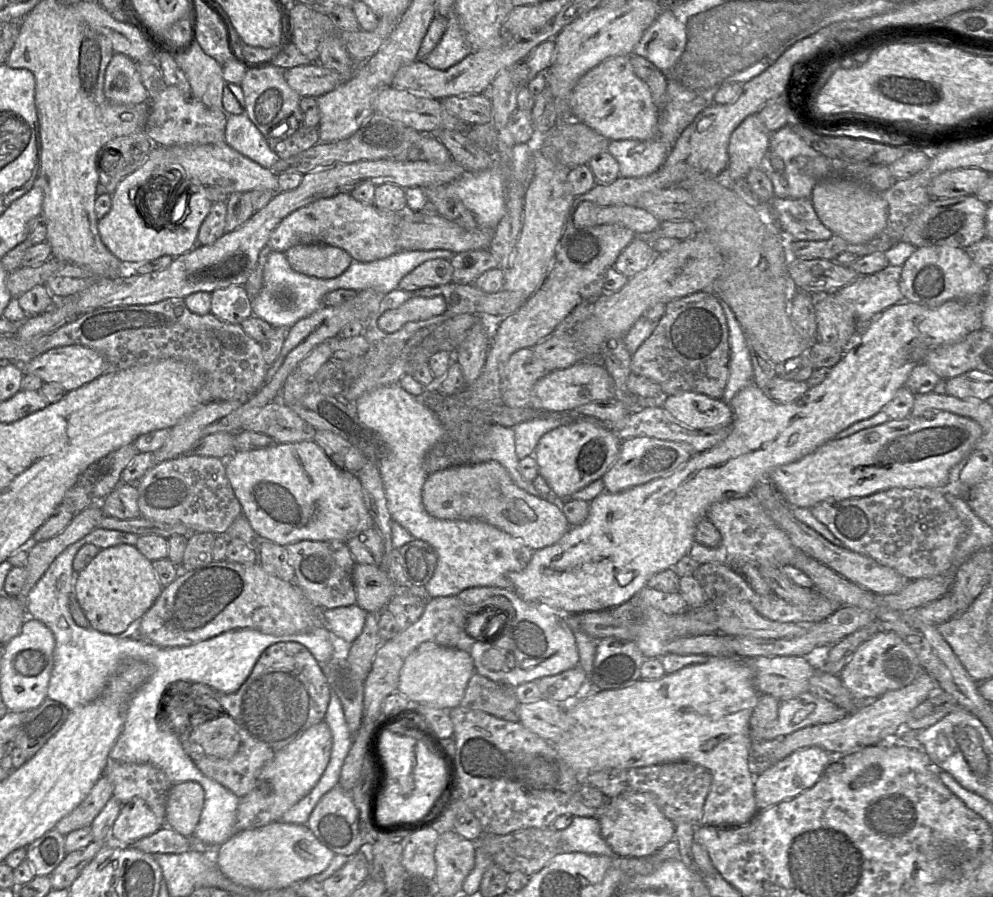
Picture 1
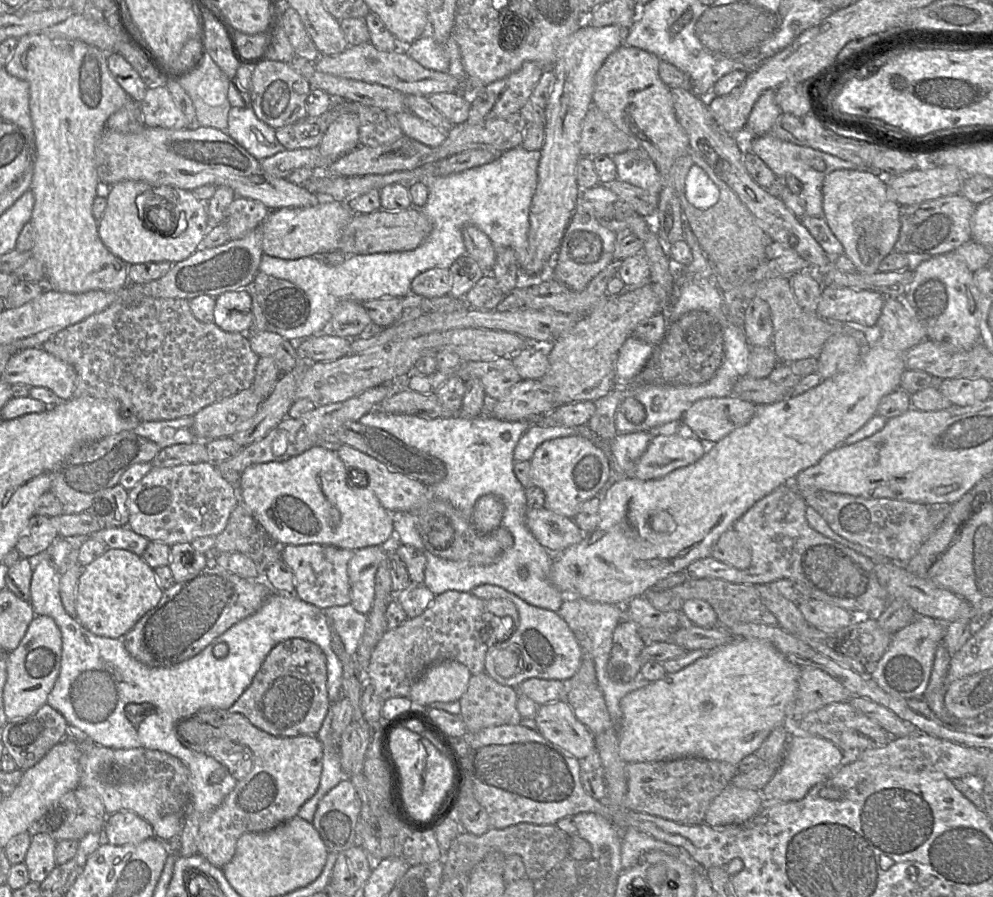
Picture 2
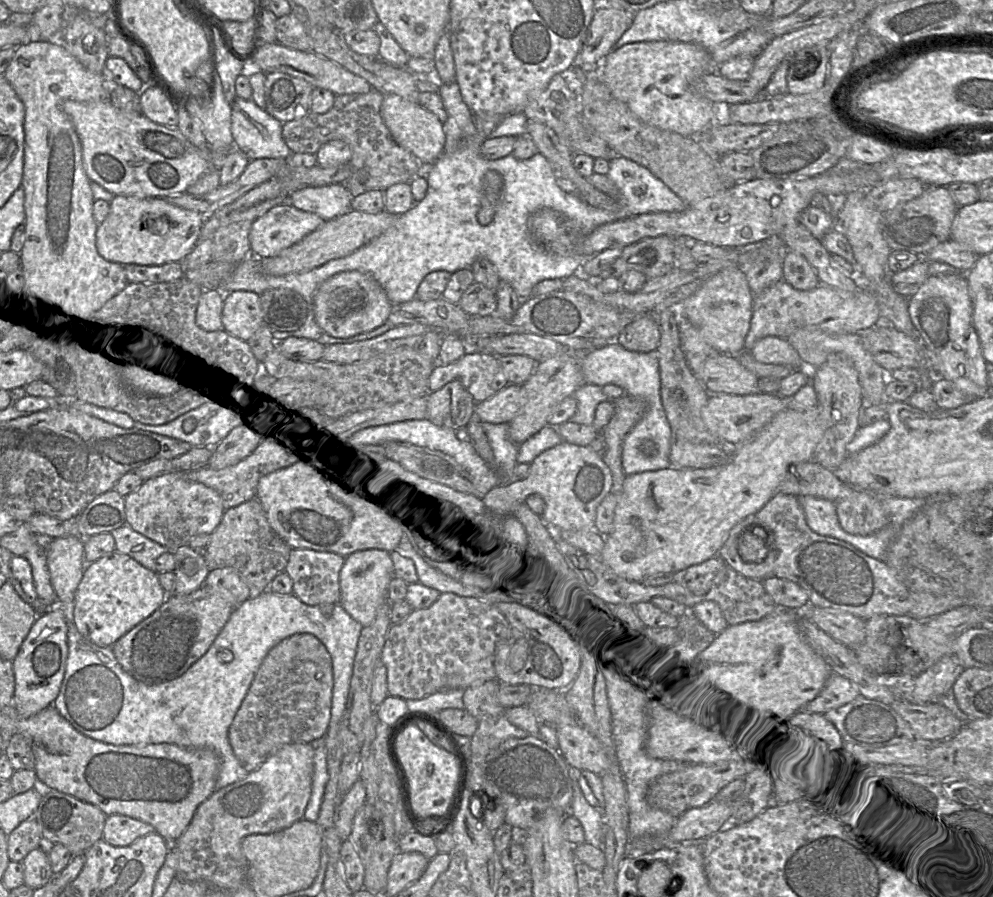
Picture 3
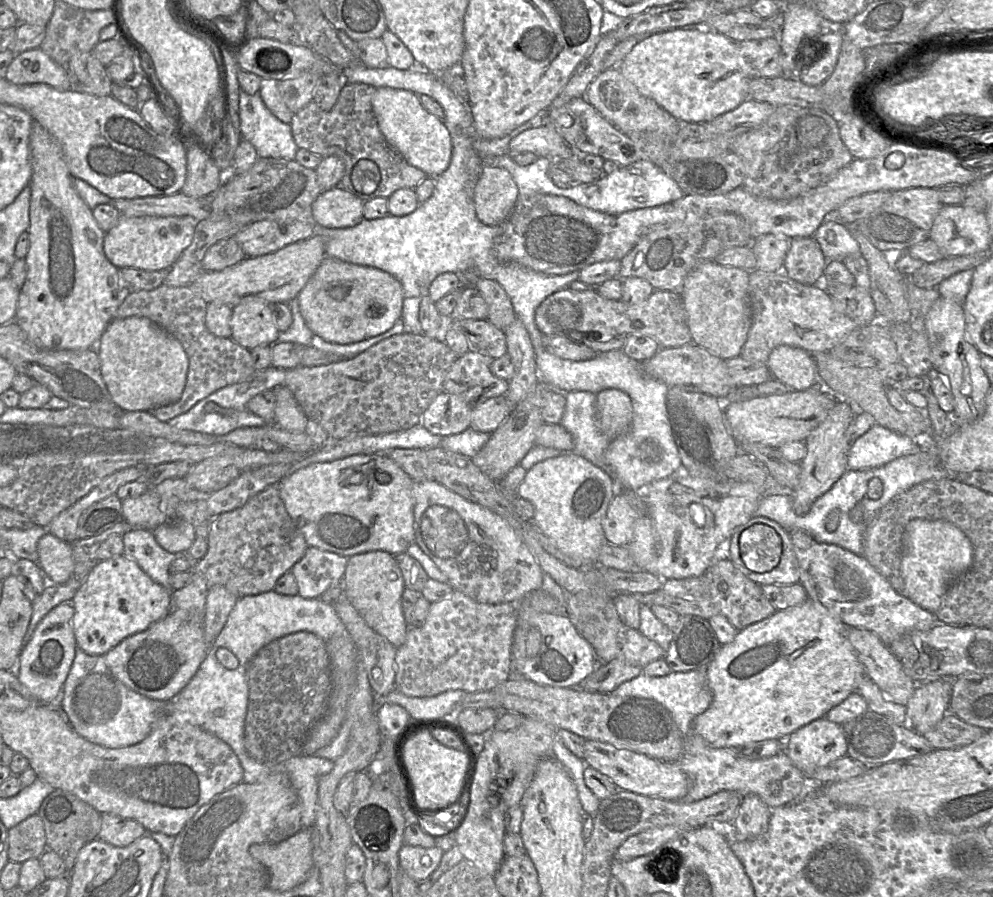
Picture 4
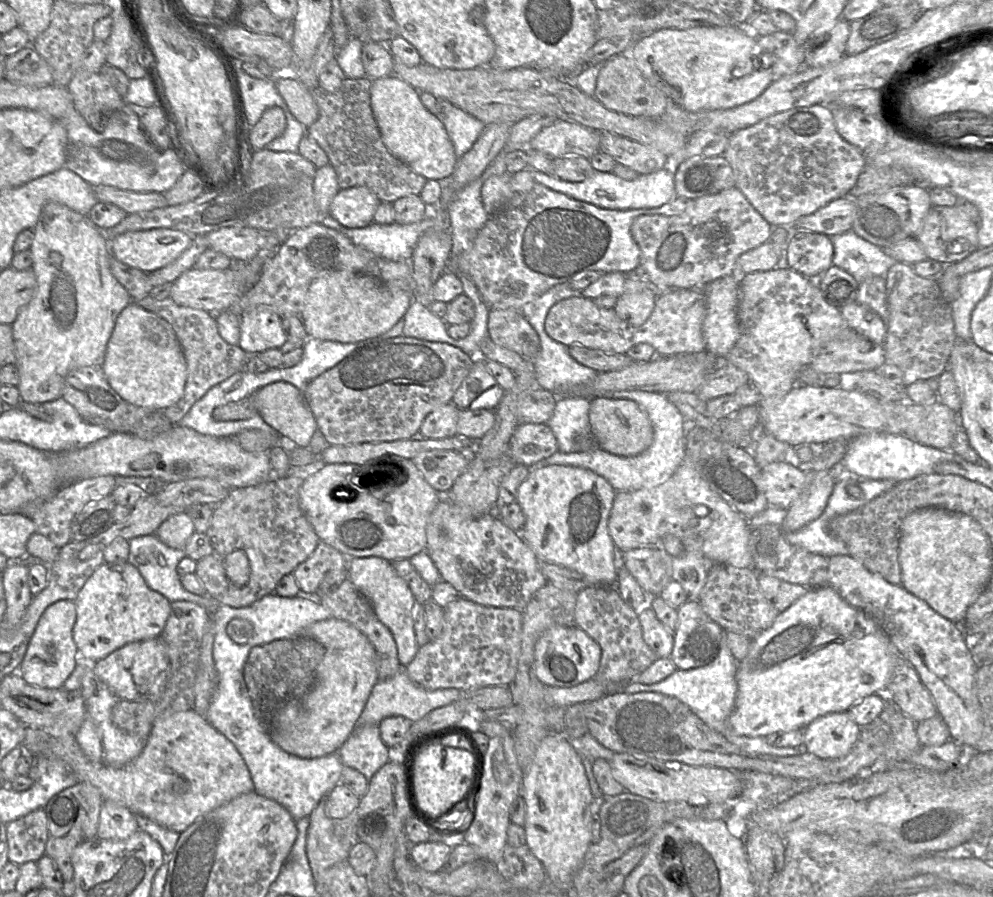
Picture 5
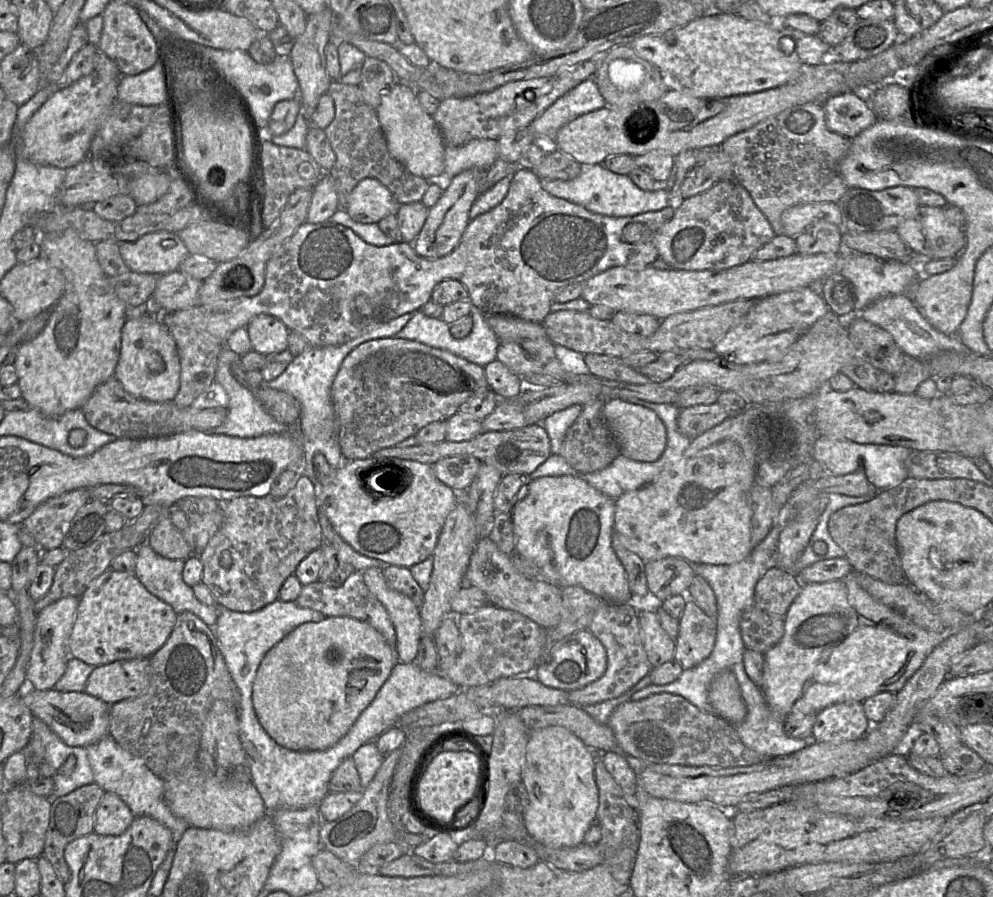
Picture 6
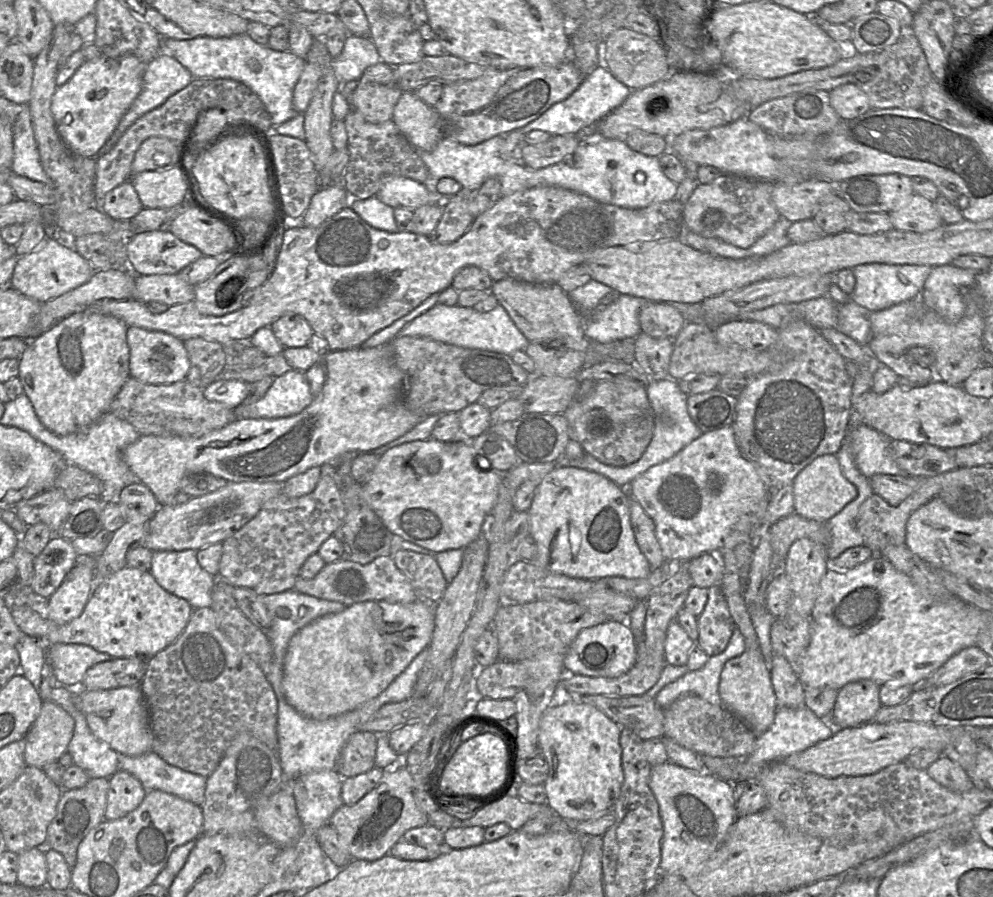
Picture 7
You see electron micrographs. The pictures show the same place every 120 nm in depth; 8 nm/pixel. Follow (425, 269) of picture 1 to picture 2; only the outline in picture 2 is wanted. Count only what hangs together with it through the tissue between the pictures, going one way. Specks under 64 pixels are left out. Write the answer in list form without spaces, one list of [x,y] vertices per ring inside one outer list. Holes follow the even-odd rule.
[[[433,268],[417,275],[411,283],[411,293],[424,298],[448,295],[452,287],[450,268]]]

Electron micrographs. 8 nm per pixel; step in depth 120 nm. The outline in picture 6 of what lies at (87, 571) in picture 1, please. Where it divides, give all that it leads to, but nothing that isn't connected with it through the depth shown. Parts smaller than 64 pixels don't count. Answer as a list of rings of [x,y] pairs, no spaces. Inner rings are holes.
[[[109,568],[80,597],[68,656],[97,667],[116,660],[149,658],[167,641],[178,613],[151,594],[134,573]]]

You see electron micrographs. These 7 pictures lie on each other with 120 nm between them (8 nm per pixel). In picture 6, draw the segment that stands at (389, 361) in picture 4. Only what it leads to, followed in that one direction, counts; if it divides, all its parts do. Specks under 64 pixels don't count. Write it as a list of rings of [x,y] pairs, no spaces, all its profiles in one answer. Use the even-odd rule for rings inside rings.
[[[397,337],[374,339],[346,356],[333,381],[331,399],[336,433],[344,459],[364,460],[384,448],[394,447],[421,428],[435,421],[446,421],[477,392],[489,388],[484,366],[472,363],[452,352]]]

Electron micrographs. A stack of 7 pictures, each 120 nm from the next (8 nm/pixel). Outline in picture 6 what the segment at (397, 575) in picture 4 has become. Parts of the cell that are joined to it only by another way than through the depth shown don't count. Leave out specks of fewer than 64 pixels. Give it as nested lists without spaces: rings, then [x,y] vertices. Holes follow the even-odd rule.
[[[371,567],[362,572],[365,585],[384,605],[396,633],[396,650],[399,662],[413,663],[418,654],[423,635],[421,605],[392,589],[386,582],[381,567]]]

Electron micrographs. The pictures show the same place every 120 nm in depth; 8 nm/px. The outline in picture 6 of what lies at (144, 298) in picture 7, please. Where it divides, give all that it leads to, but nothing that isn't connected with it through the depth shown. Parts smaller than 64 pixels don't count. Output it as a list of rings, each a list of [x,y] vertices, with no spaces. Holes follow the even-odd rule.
[[[180,269],[159,276],[153,296],[164,312],[173,312],[199,305],[199,281]]]

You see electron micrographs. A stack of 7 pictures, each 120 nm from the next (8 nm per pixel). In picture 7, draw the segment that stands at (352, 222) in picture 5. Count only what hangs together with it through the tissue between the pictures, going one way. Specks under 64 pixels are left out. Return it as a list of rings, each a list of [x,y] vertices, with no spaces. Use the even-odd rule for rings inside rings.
[[[385,176],[376,197],[385,205],[395,208],[409,208],[413,211],[421,206],[437,204],[450,196],[431,193],[427,187],[409,178]]]

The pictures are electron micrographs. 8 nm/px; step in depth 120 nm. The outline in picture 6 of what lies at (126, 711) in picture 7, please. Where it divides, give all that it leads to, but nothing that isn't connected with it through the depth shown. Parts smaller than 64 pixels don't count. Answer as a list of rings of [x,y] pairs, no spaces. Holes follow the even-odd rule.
[[[28,685],[19,694],[34,718],[42,720],[68,746],[88,746],[109,735],[110,704],[86,692],[36,690]]]

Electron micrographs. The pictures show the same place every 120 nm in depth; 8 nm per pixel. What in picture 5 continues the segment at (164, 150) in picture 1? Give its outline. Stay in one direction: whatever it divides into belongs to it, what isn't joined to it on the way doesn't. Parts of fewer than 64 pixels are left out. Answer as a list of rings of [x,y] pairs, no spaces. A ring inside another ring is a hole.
[[[155,228],[119,234],[109,240],[109,250],[121,263],[151,273],[176,260],[191,242],[184,232]]]

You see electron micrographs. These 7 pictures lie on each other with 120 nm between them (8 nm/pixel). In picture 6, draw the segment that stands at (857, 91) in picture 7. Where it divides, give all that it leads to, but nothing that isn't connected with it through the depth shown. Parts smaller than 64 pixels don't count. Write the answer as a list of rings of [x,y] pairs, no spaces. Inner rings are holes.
[[[854,92],[832,96],[823,106],[829,129],[849,139],[877,122],[877,116],[867,102]]]

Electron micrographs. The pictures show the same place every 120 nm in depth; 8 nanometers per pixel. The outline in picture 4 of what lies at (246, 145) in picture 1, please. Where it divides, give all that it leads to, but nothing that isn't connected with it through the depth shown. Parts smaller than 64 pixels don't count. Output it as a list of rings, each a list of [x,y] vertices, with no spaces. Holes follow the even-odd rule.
[[[240,88],[239,119],[242,139],[249,141],[254,146],[259,158],[295,159],[299,148],[293,139],[291,126],[280,121],[270,112],[258,92],[250,95]]]

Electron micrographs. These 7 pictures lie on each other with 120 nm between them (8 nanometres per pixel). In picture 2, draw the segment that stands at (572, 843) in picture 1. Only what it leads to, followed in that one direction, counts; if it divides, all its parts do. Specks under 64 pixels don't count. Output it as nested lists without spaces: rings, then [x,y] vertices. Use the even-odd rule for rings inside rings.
[[[584,812],[573,816],[577,835],[586,840],[592,849],[592,860],[606,865],[619,877],[621,866],[622,832],[599,814]]]

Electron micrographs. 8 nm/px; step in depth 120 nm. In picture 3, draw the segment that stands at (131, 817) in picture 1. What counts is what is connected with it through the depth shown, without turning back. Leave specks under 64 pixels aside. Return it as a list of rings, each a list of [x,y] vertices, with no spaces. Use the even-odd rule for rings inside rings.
[[[112,814],[105,819],[102,840],[112,846],[124,847],[151,833],[155,833],[155,829],[145,822],[121,814]]]

